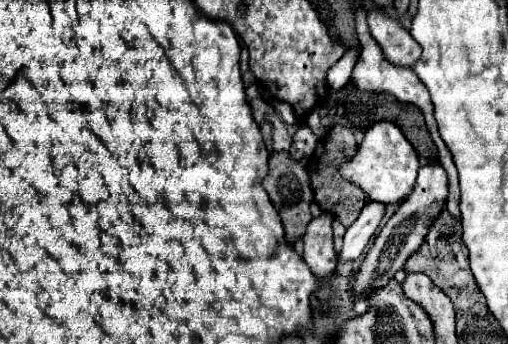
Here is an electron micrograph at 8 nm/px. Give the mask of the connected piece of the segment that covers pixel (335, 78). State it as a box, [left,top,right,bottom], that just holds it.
[325,51,357,91]

